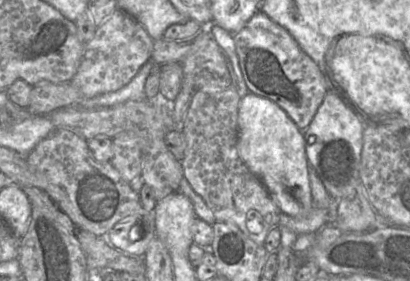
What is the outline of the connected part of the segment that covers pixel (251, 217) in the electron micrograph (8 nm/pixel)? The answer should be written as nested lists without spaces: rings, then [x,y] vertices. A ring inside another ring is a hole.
[[[232,88],[196,90],[182,125],[186,149],[181,164],[184,178],[204,200],[216,221],[233,223],[249,239],[263,245],[268,232],[279,226],[282,212],[238,155],[240,100],[237,90]]]

